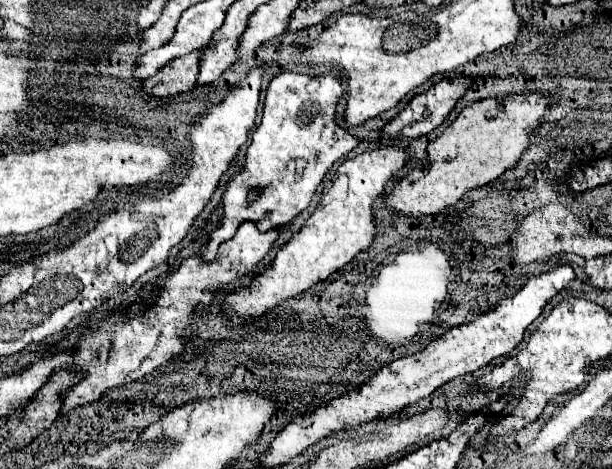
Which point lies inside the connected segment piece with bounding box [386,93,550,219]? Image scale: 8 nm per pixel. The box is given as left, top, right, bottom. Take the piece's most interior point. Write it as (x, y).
(487, 138)

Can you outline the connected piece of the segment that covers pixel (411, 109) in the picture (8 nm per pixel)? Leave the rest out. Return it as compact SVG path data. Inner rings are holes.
M456 77L456 79L444 79L436 85L432 85L428 91L416 95L386 127L384 127L384 135L388 137L406 137L406 139L416 139L422 135L428 135L428 131L436 129L438 125L442 125L442 121L448 117L448 113L452 111L452 107L456 105L456 101L466 93L466 89L472 85L470 77Z

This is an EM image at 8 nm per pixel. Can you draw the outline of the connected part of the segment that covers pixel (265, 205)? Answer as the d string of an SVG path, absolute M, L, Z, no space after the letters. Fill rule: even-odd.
M284 71L270 81L262 121L252 135L244 165L226 185L220 227L208 235L206 247L198 251L202 261L210 263L220 243L228 241L244 221L252 221L260 231L280 229L308 207L326 171L358 145L356 137L334 123L340 95L342 85L334 71L322 77ZM254 191L256 199L250 201L248 195Z

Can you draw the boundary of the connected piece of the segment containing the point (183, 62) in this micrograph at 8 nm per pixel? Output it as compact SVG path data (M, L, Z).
M194 51L190 55L184 55L184 57L168 63L168 67L160 69L152 79L144 81L144 85L142 85L144 93L164 99L164 97L174 97L174 95L180 95L180 93L192 89L196 83L196 77L198 77L200 55L202 55L202 51Z

